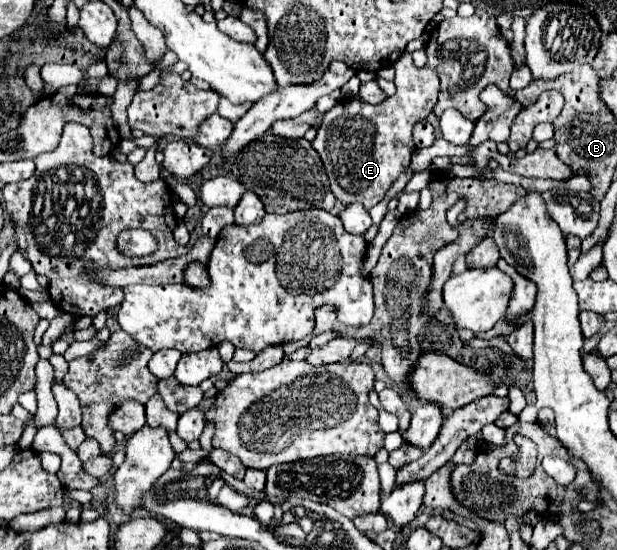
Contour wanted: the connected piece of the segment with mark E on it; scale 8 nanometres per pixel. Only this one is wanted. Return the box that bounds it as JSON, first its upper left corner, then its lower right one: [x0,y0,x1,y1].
[311,51,439,211]

